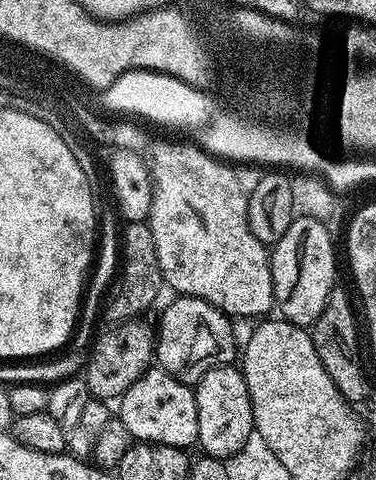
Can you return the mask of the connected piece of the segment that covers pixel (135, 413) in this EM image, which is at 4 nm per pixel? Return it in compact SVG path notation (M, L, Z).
M159 368L144 371L136 382L118 399L122 423L133 439L151 442L157 446L188 445L197 441L196 436L196 396L191 385L179 382L174 376Z

